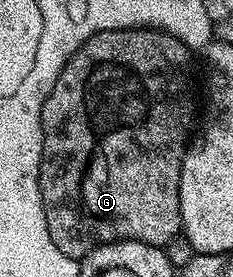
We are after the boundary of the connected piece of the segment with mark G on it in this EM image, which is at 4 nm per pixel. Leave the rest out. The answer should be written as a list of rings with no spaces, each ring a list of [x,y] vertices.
[[[128,27],[122,31],[98,31],[88,41],[81,44],[67,61],[63,73],[55,81],[55,89],[43,105],[41,120],[45,134],[45,158],[41,161],[41,197],[47,204],[50,220],[49,232],[54,241],[63,249],[65,255],[84,257],[94,247],[104,243],[120,243],[126,239],[136,239],[139,243],[168,245],[175,236],[182,234],[181,202],[181,162],[185,159],[187,144],[190,142],[189,126],[193,123],[193,83],[189,80],[190,48],[160,29],[148,27]]]

